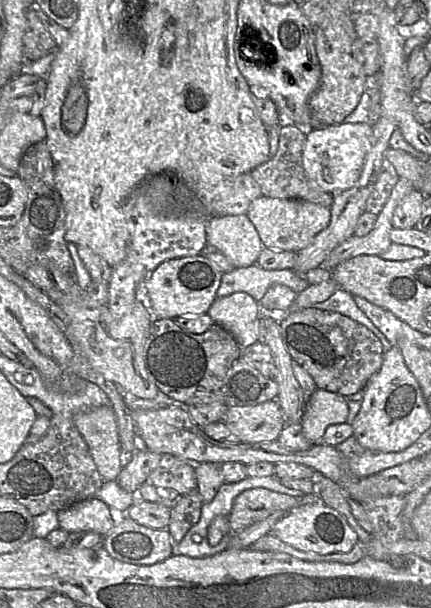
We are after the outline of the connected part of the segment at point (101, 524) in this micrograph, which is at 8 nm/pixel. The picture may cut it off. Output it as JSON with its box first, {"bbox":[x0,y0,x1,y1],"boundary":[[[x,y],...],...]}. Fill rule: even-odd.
{"bbox":[57,497,115,536],"boundary":[[[96,497],[58,511],[57,519],[59,528],[69,533],[93,531],[106,536],[115,525],[109,506]]]}

